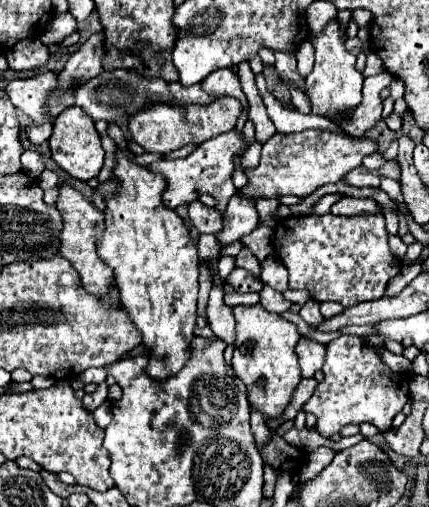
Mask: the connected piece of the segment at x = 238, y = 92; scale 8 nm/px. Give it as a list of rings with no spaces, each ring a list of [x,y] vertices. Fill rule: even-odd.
[[[216,70],[212,72],[204,82],[202,82],[202,88],[206,92],[214,92],[214,94],[228,94],[228,96],[234,96],[242,102],[243,108],[248,108],[248,102],[246,102],[246,96],[240,88],[240,80],[238,76],[232,72],[232,70]]]

